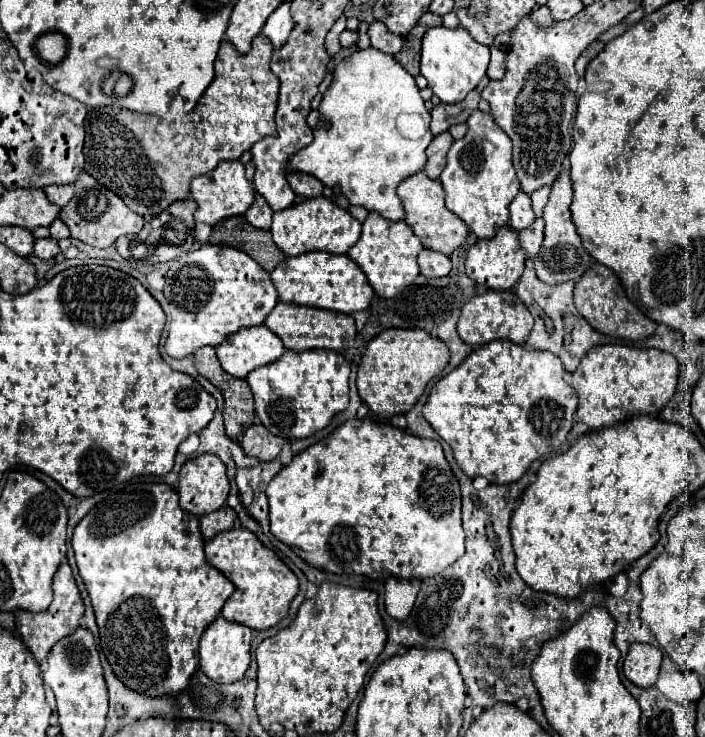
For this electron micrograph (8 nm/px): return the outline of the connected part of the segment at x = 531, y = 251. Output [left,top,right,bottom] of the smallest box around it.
[518,219,544,257]

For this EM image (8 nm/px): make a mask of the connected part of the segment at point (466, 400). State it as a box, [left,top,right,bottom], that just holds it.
[424,341,578,485]

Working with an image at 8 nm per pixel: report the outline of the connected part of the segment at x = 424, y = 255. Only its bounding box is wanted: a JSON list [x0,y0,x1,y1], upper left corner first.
[418,249,450,277]

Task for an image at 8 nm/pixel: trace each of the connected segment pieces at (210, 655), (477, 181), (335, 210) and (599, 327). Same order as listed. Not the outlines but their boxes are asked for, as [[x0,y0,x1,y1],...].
[[200,617,252,683],[440,113,520,239],[270,195,362,257],[574,265,658,341]]

